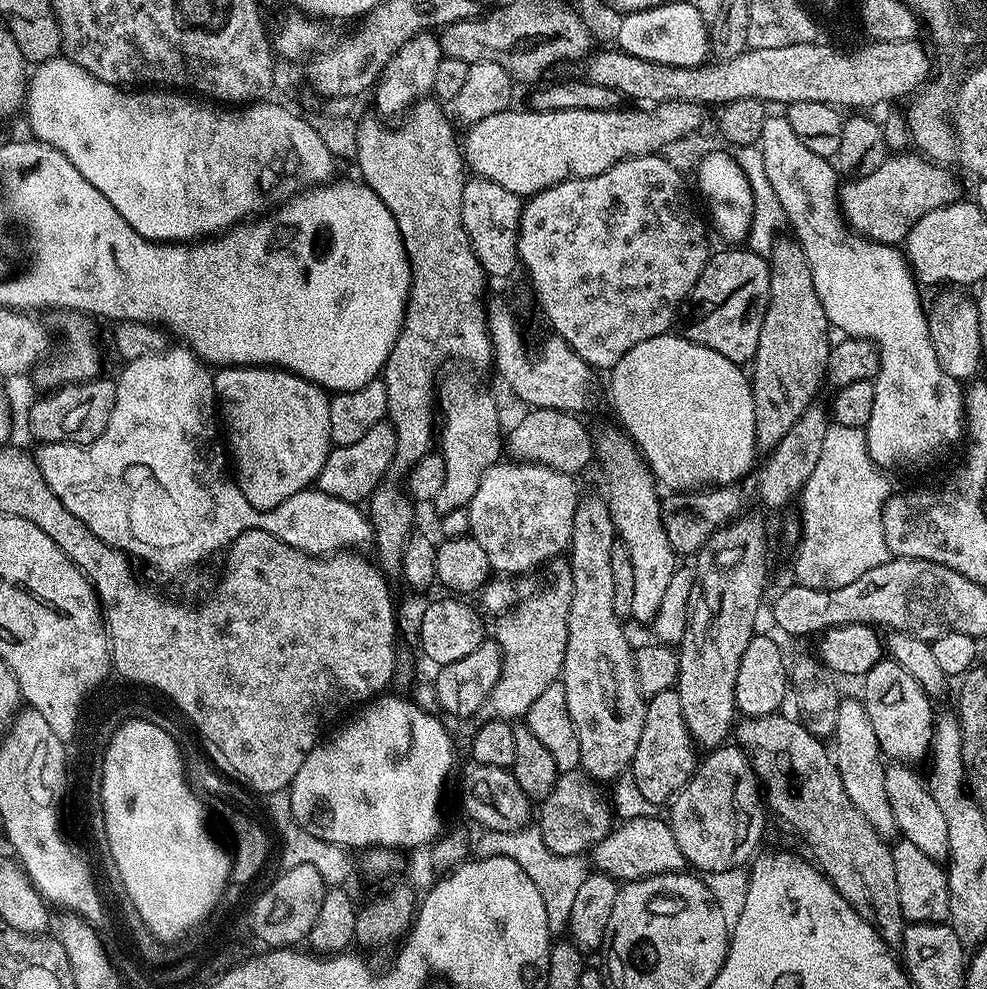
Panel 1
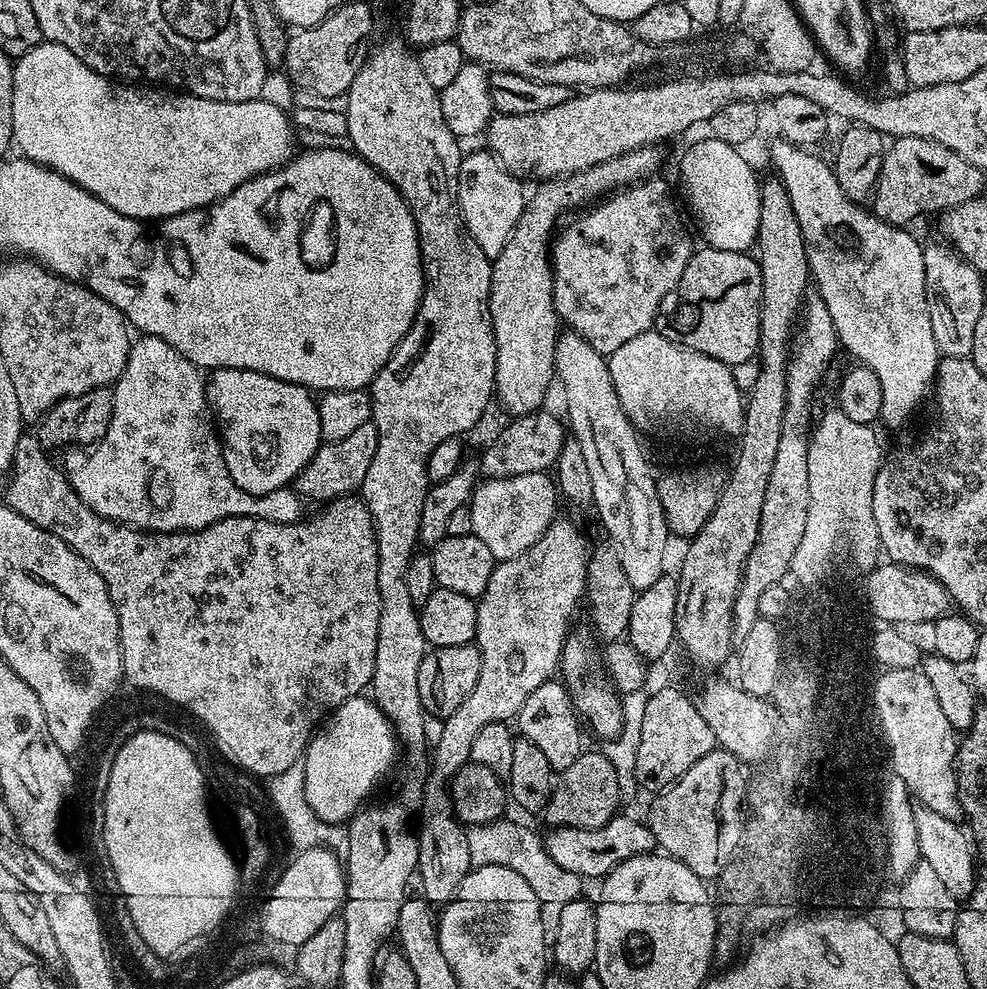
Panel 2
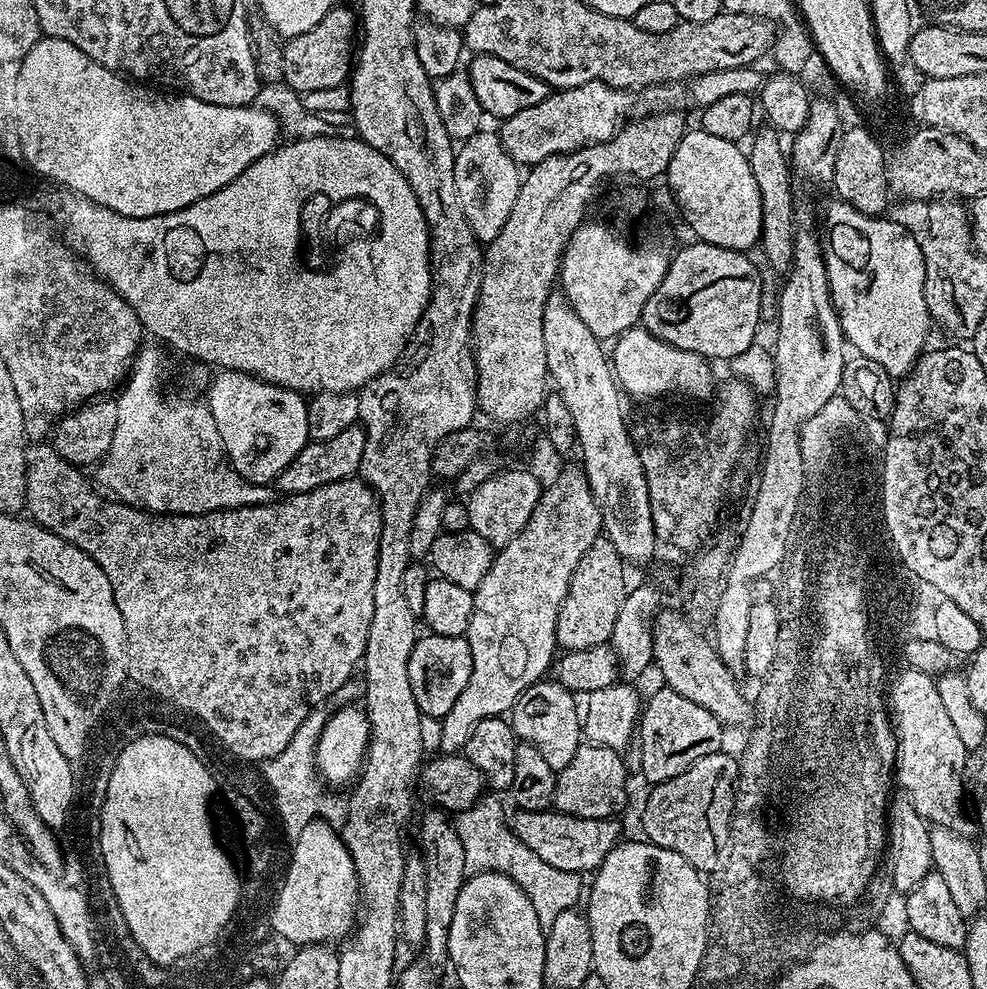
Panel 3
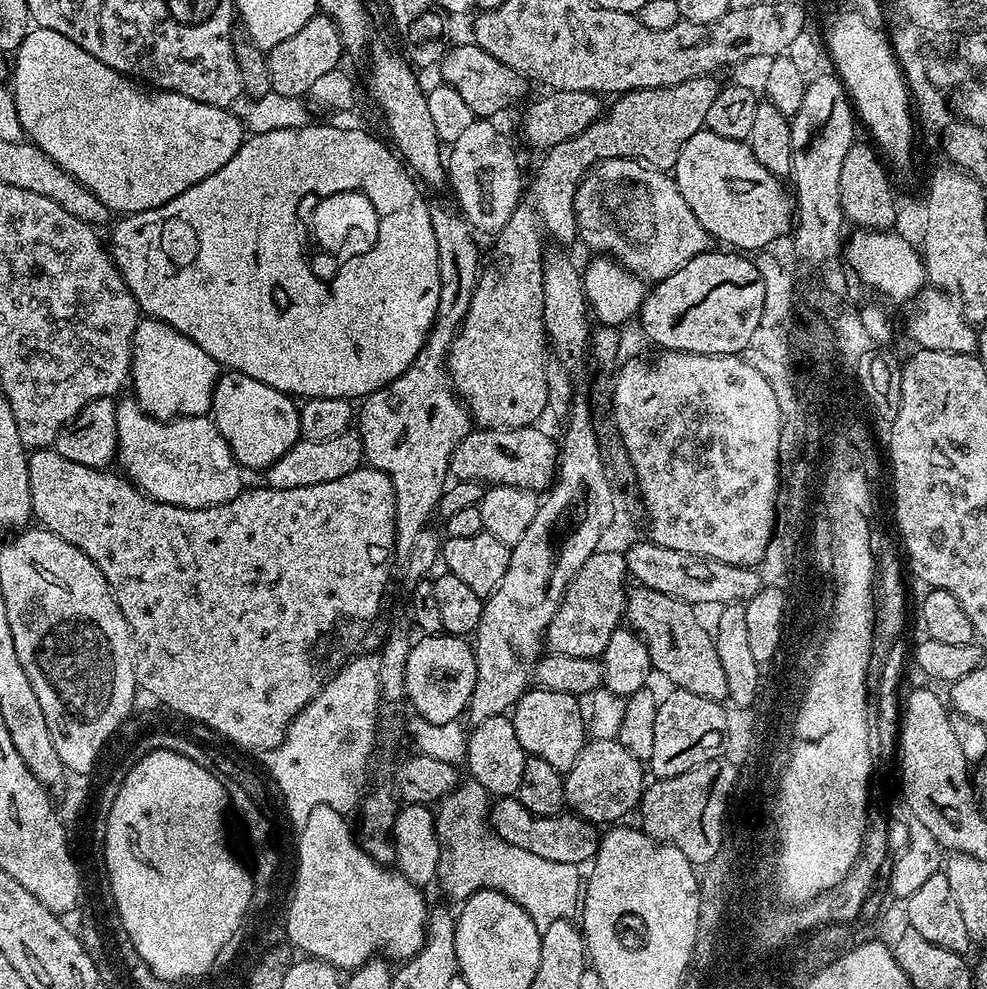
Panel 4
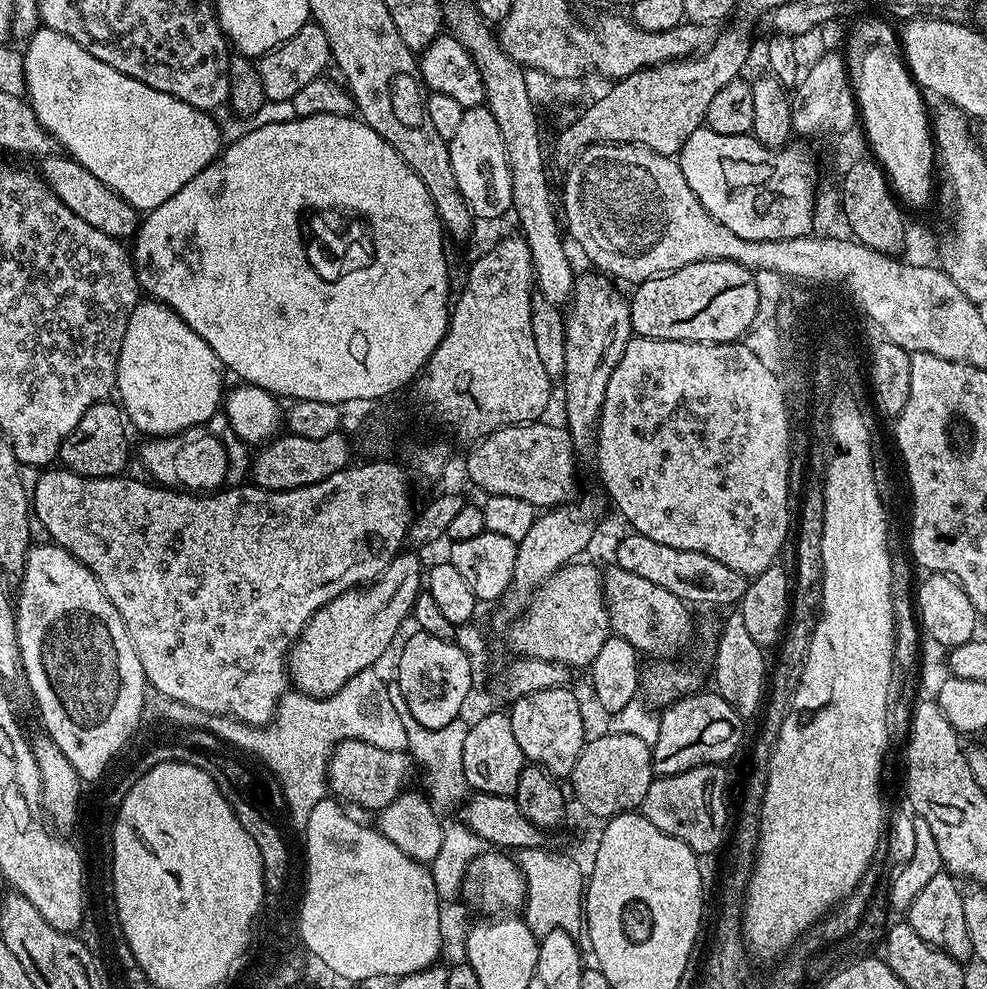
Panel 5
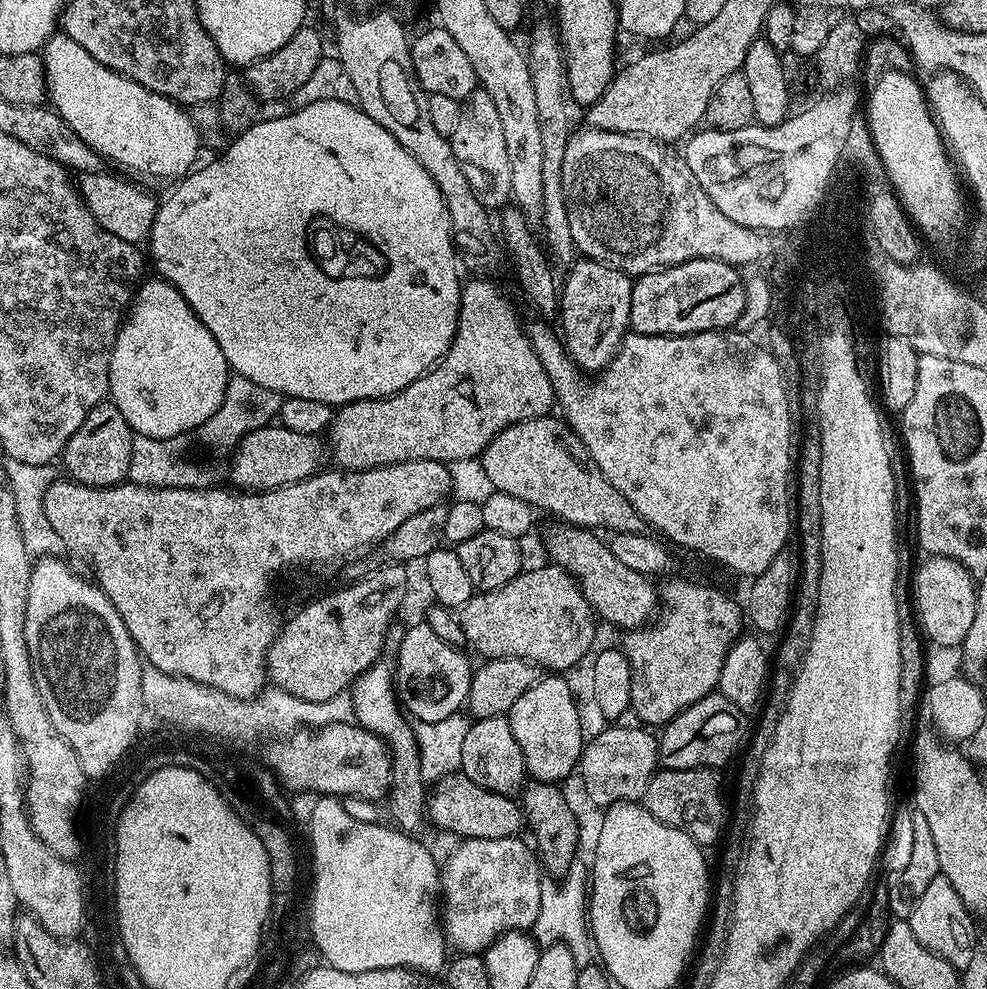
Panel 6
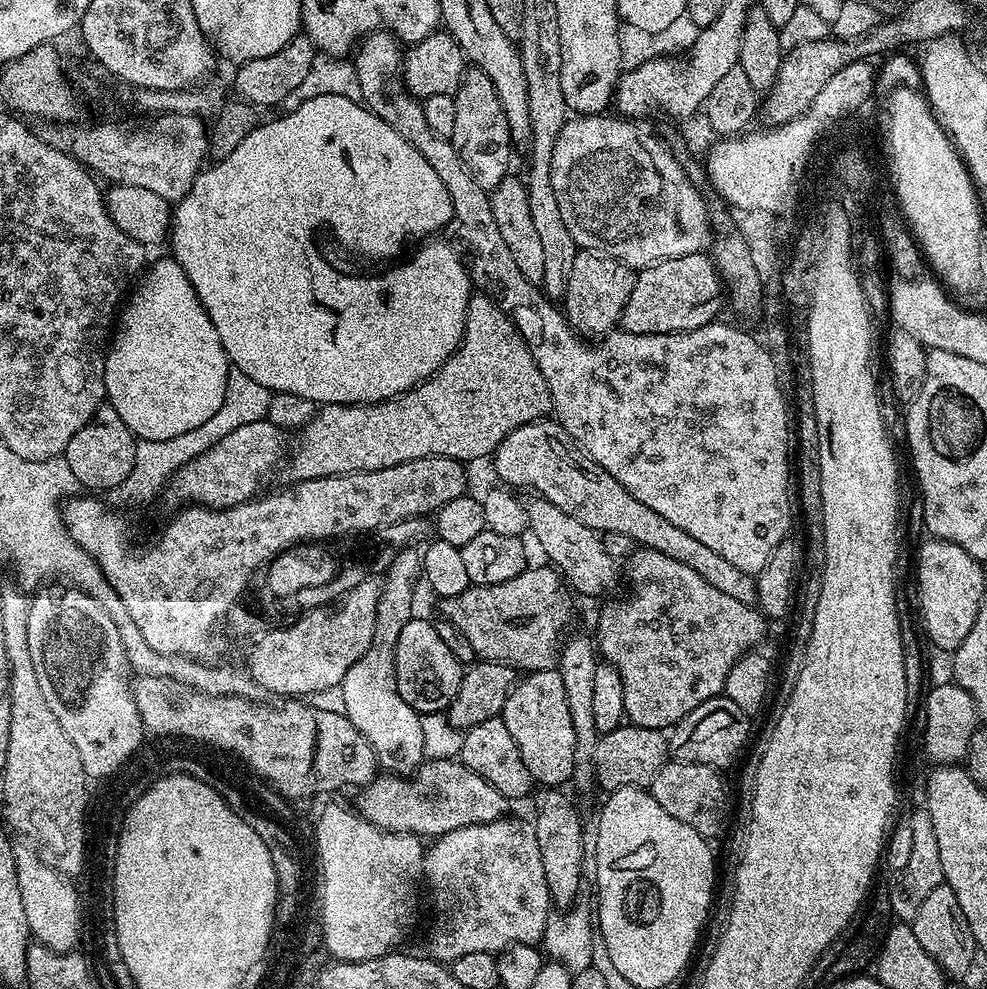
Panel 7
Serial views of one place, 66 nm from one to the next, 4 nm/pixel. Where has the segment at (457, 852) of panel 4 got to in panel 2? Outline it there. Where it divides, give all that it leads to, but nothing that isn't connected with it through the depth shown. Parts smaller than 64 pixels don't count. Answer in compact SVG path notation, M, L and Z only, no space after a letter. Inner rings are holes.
M501 818L486 824L471 825L468 828L467 841L470 842L470 860L473 867L482 865L502 865L518 871L539 900L543 914L544 935L554 938L558 930L559 915L567 903L579 899L582 878L572 871L563 870L554 862L544 848L543 837L520 822Z

